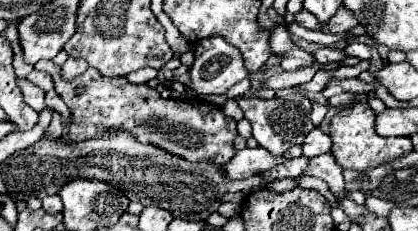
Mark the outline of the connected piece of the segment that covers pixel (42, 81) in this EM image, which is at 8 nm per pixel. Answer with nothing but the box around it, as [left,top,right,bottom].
[26,71,54,91]

